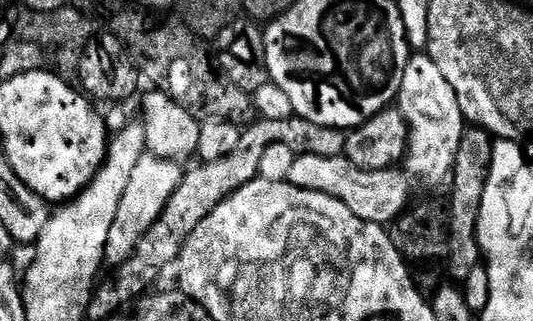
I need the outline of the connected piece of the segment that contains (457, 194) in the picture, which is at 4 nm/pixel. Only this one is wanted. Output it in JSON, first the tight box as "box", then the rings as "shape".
{"box":[445,127,493,283],"shape":[[[478,127],[464,128],[461,147],[457,147],[455,166],[451,168],[449,186],[451,185],[451,205],[447,209],[447,256],[445,273],[452,282],[462,283],[469,279],[473,270],[480,268],[481,254],[477,223],[481,199],[485,193],[485,183],[489,183],[491,156],[493,155],[493,138],[486,129]]]}

